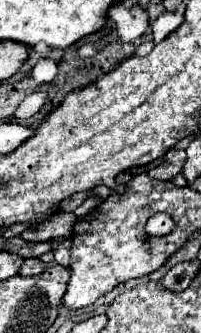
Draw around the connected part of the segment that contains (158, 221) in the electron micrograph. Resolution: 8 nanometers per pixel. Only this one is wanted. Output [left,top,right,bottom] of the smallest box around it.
[147,213,175,235]

